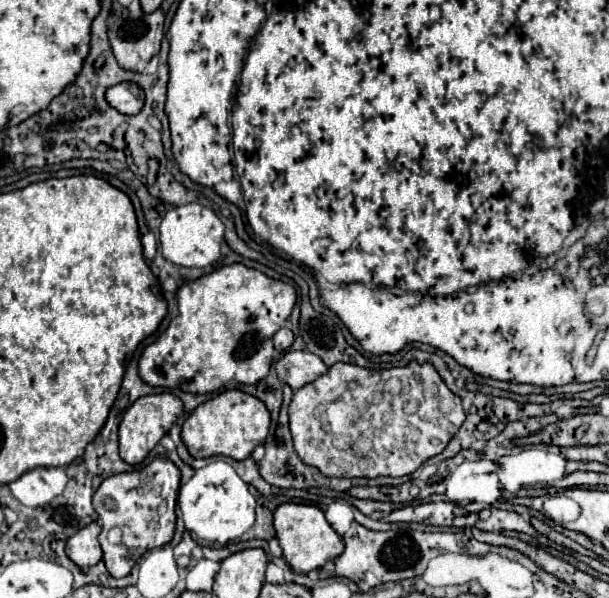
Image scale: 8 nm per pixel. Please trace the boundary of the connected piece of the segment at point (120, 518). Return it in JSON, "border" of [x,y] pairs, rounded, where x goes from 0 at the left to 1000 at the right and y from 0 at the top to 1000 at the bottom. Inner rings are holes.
{"border":[[[253,768],[230,788],[197,791],[171,801],[154,828],[154,851],[167,881],[164,911],[171,921],[171,941],[184,965],[207,965],[240,921],[269,915],[282,905],[292,818],[296,788],[276,768]]]}

